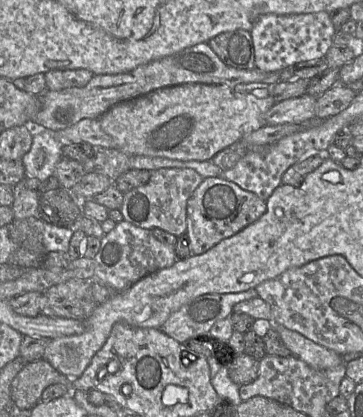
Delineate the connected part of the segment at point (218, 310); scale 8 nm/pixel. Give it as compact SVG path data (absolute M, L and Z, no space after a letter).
M255 288L238 293L204 294L172 313L160 330L179 343L208 333L219 320L231 315L233 306L258 297Z

